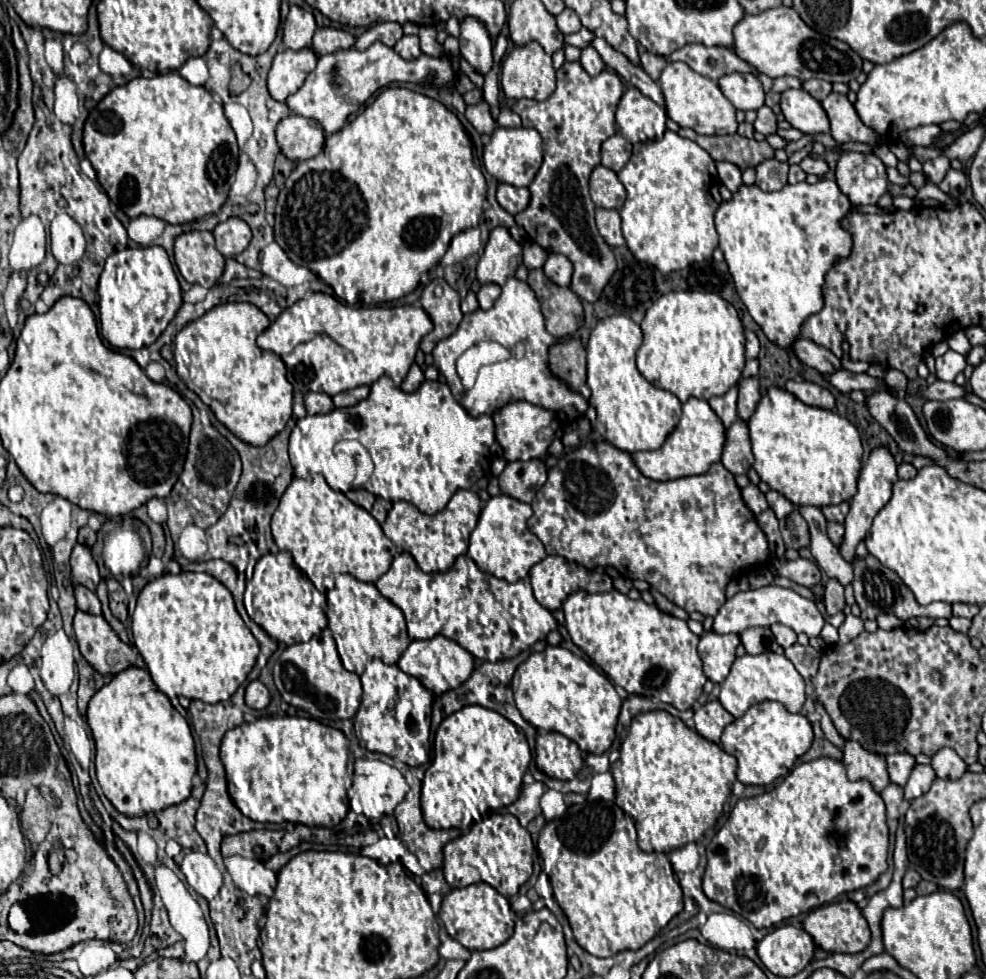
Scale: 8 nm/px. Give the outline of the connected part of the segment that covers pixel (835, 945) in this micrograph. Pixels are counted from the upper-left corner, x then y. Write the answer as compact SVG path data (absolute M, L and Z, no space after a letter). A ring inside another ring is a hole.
M851 900L833 902L833 904L825 904L821 908L815 908L805 918L803 928L813 938L815 946L823 948L829 954L857 954L857 952L863 952L871 942L871 932L869 932L867 920L863 918L861 910Z

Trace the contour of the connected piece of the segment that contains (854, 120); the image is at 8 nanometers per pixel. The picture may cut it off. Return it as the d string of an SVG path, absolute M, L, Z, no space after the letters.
M831 92L821 104L829 116L829 122L831 122L829 134L837 142L841 142L841 144L843 142L875 144L879 140L879 136L859 120L859 116L857 116L853 104L847 100L847 96Z

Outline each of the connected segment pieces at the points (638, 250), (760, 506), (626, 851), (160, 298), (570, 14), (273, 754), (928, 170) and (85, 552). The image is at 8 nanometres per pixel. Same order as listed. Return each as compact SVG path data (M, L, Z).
M667 130L661 140L651 144L633 144L633 156L627 166L619 172L619 180L627 190L627 200L621 208L623 236L627 248L641 262L655 266L661 274L683 270L693 262L703 262L711 258L717 248L719 236L715 232L713 214L721 202L719 198L719 178L713 158L695 142L681 138L679 134Z
M747 484L745 488L741 488L741 494L743 494L745 504L747 504L755 514L761 514L763 510L767 510L765 494L763 494L755 484Z
M593 800L591 804L573 804L571 812L563 818L545 824L539 834L537 852L577 944L593 956L607 958L621 950L639 950L683 908L683 892L679 882L675 882L669 858L657 852L643 852L639 844L629 838L625 814L615 802Z
M161 246L125 248L123 252L111 254L101 272L97 292L101 334L119 350L139 350L153 344L183 304L177 274Z
M565 8L559 16L557 16L557 26L563 34L573 34L573 32L579 32L581 28L581 20L579 16L575 14L575 10L571 8Z
M265 716L251 722L251 724L241 724L237 728L231 728L223 740L221 740L221 762L225 766L225 772L227 772L227 788L229 788L229 796L231 800L235 802L235 806L251 820L255 822L275 822L275 824L281 824L281 822L293 822L293 824L305 824L305 826L323 826L323 828L333 828L337 826L349 812L349 798L347 797L347 791L352 784L353 776L353 763L354 759L349 751L349 740L345 738L345 734L341 730L335 730L331 726L325 726L317 720L313 720L310 717L301 716Z
M937 156L933 160L927 160L923 164L923 174L933 182L933 184L939 184L943 180L943 176L947 174L949 170L949 158L947 156Z
M77 544L73 548L73 554L71 554L71 578L89 588L91 592L95 592L95 588L99 586L101 582L101 576L99 576L99 568L95 564L95 560L91 558L91 552L89 548Z

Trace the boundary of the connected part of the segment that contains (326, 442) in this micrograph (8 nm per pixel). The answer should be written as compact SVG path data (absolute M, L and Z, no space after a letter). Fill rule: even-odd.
M381 376L371 386L371 394L359 404L349 408L335 408L329 414L315 414L297 420L289 438L289 456L297 478L311 478L315 474L323 474L333 490L347 492L353 480L353 466L347 466L345 454L333 454L333 446L339 440L359 440L369 450L371 460L375 464L375 472L365 482L367 492L389 502L405 500L417 506L423 514L437 514L447 506L447 502L457 490L473 488L477 480L485 474L485 464L489 462L489 444L495 442L493 434L495 426L491 416L471 416L453 398L447 384L425 380L415 392L403 392L401 388L393 386L389 376Z

